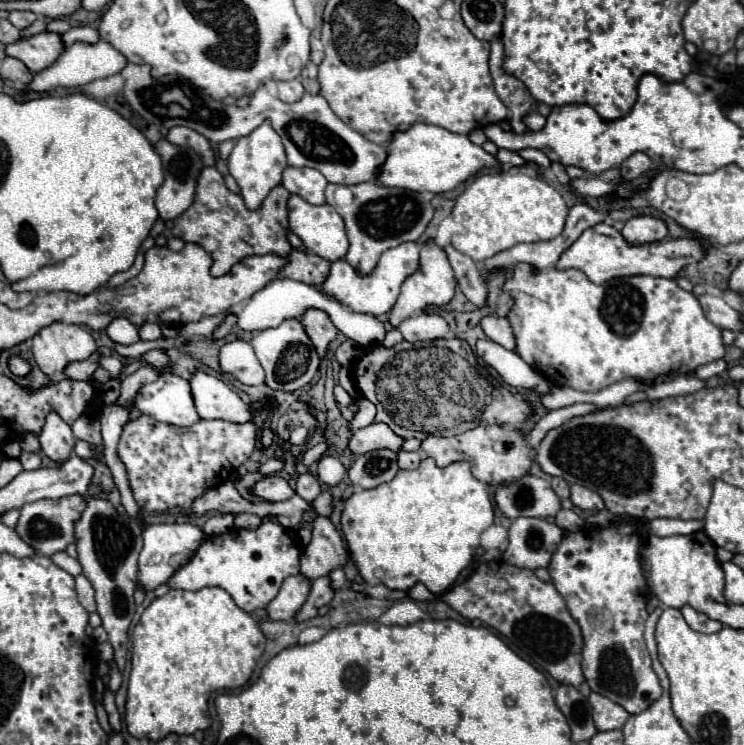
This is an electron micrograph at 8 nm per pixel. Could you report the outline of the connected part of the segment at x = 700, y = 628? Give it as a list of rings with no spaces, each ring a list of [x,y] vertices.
[[[684,606],[684,608],[682,608],[682,616],[684,616],[686,624],[688,624],[692,630],[696,630],[696,632],[706,632],[706,634],[710,634],[710,632],[718,632],[718,630],[724,628],[720,622],[710,620],[708,616],[696,612],[696,610],[690,608],[690,606]]]

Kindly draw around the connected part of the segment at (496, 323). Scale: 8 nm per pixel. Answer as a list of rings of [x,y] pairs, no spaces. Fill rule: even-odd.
[[[486,316],[486,318],[482,318],[480,326],[482,326],[484,334],[486,334],[490,340],[502,344],[502,346],[508,348],[508,350],[514,350],[514,334],[512,334],[510,322],[508,322],[506,318]]]

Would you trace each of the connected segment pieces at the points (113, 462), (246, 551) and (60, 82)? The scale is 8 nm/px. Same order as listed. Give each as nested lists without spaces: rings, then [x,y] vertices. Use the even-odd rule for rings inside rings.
[[[112,402],[102,410],[100,422],[102,422],[102,440],[104,440],[104,458],[102,460],[106,462],[106,466],[110,468],[112,476],[114,476],[114,482],[116,482],[120,494],[122,494],[122,506],[126,508],[126,514],[130,518],[138,520],[140,508],[134,502],[132,490],[128,486],[126,468],[116,454],[116,444],[120,440],[120,434],[124,430],[124,426],[130,422],[130,410],[126,406],[120,406],[118,402]]]
[[[264,520],[254,530],[232,528],[226,534],[206,538],[190,562],[168,580],[168,586],[172,590],[200,590],[204,586],[224,588],[244,612],[252,614],[268,606],[288,576],[300,572],[300,554],[302,546],[292,534],[278,522]]]
[[[100,40],[96,44],[76,42],[76,44],[68,46],[64,50],[64,54],[60,54],[60,58],[48,70],[42,70],[40,74],[36,74],[32,78],[32,82],[26,86],[26,90],[32,90],[32,92],[50,92],[52,88],[76,88],[76,86],[84,86],[84,84],[88,84],[92,80],[118,74],[126,64],[128,64],[128,60],[124,58],[124,54],[120,54],[112,44],[108,44],[104,40]]]

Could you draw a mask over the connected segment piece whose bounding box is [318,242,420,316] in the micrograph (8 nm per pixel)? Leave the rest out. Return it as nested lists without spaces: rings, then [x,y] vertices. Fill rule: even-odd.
[[[404,242],[404,244],[400,244],[392,250],[386,250],[380,256],[372,274],[356,274],[356,270],[352,270],[352,266],[348,266],[348,262],[344,262],[344,260],[332,262],[330,274],[324,278],[324,282],[318,288],[328,298],[340,302],[342,306],[350,308],[352,312],[382,316],[382,314],[392,310],[392,306],[396,304],[396,298],[400,294],[402,282],[410,274],[414,274],[418,268],[420,268],[420,248],[418,248],[418,244],[416,242]]]

